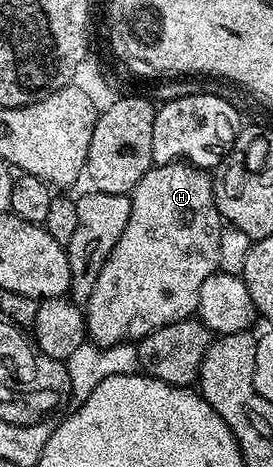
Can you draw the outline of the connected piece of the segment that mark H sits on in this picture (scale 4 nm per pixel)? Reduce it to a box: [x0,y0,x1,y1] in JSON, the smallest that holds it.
[85,162,225,348]

